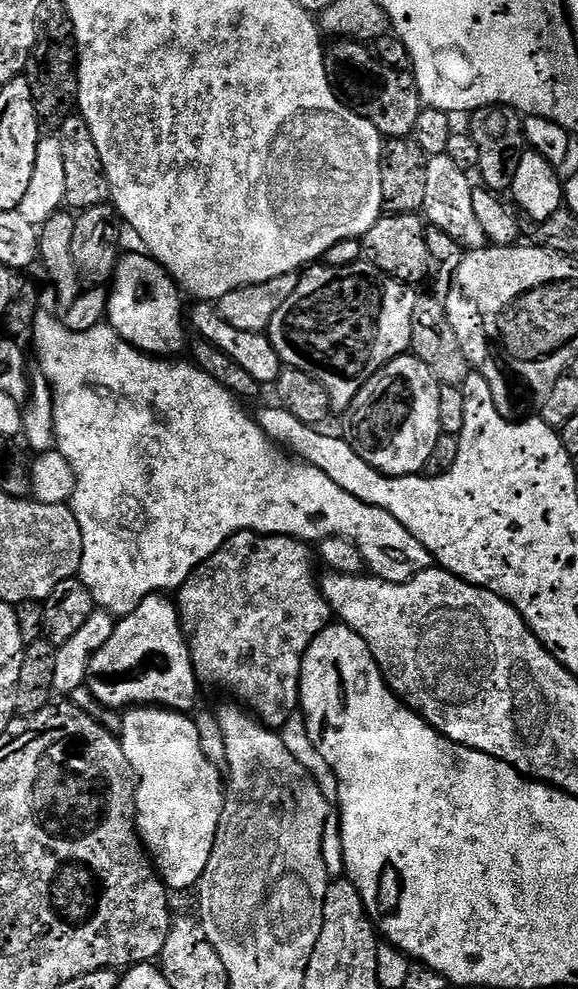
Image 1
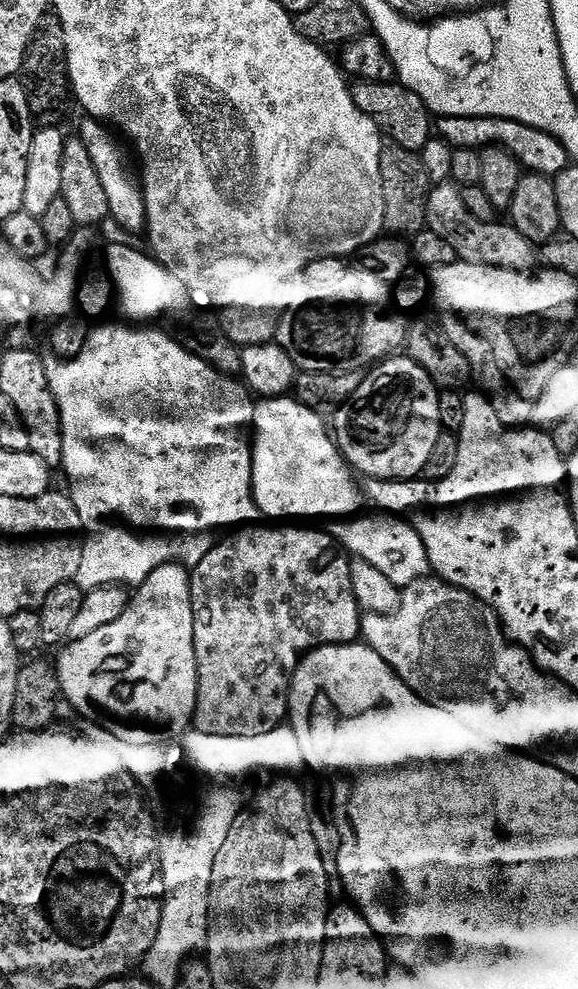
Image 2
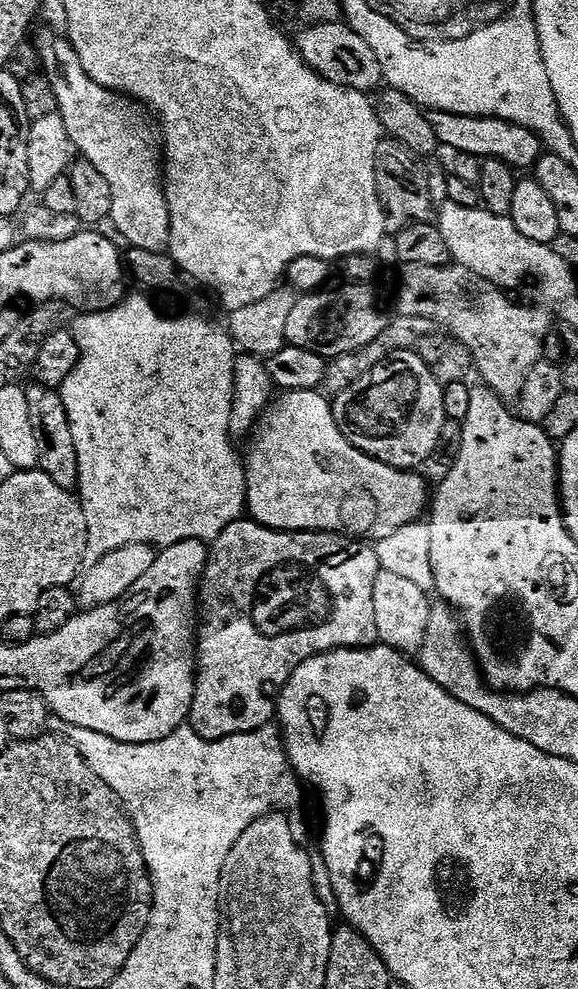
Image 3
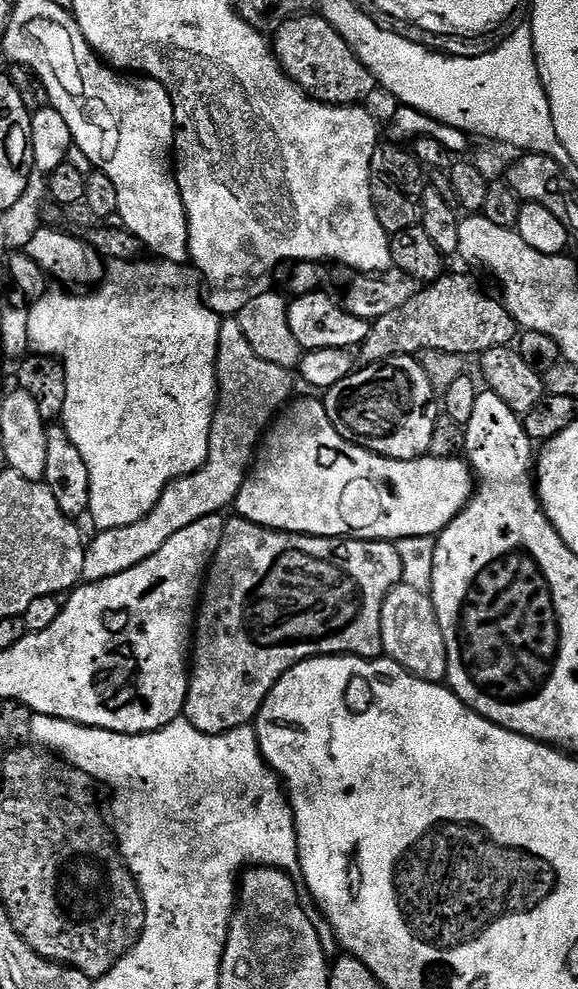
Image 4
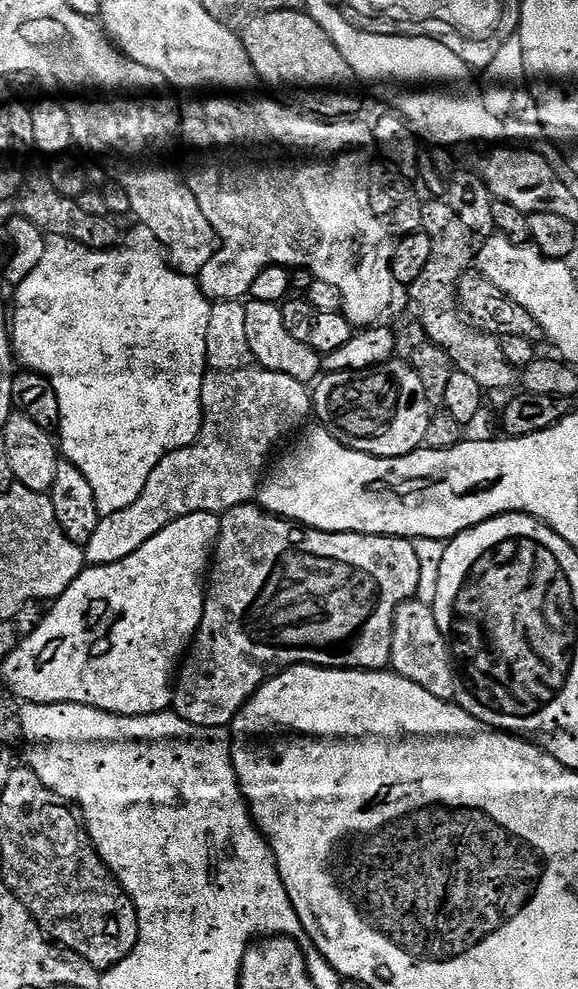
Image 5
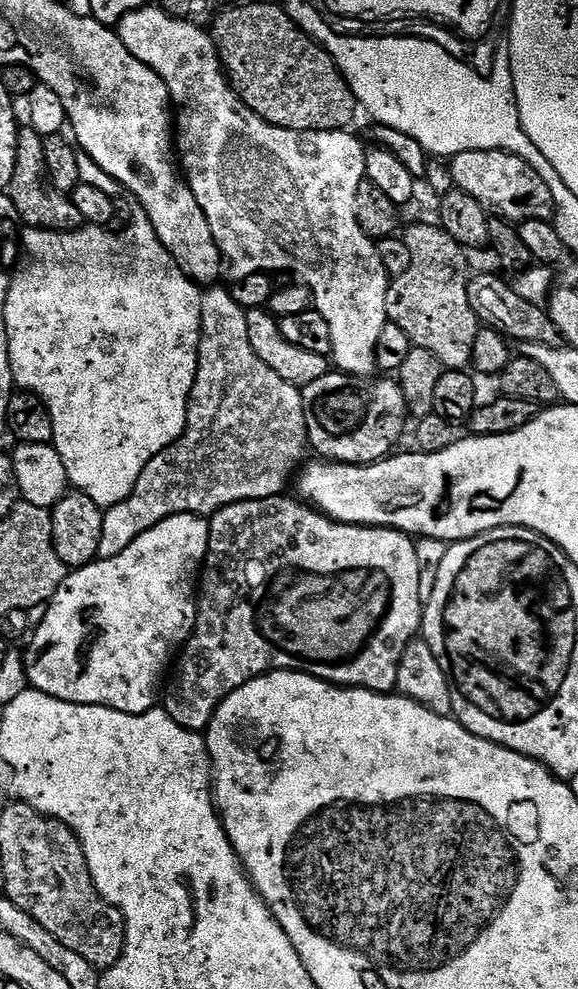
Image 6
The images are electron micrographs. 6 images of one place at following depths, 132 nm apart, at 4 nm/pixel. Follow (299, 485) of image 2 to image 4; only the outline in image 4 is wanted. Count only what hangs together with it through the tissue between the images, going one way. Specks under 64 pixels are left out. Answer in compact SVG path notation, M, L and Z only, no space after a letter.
M293 399L279 413L278 419L264 433L260 447L254 457L254 463L244 478L244 484L238 490L234 512L241 520L249 520L263 528L275 528L277 532L299 532L306 536L330 536L333 538L347 538L350 540L386 540L395 542L402 538L411 536L434 536L437 537L444 531L449 522L467 506L468 501L474 495L474 473L463 459L453 458L450 460L439 460L427 454L419 460L391 460L385 456L379 456L360 448L357 444L351 444L330 422L323 403L311 404L308 400Z

